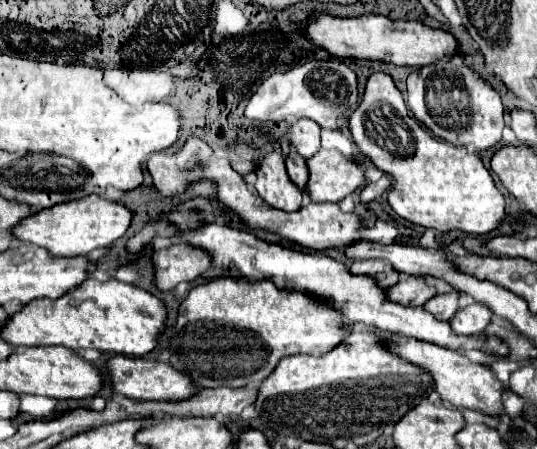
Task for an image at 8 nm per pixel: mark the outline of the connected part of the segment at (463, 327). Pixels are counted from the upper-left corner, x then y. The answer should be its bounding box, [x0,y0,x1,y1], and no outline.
[449,304,493,336]

